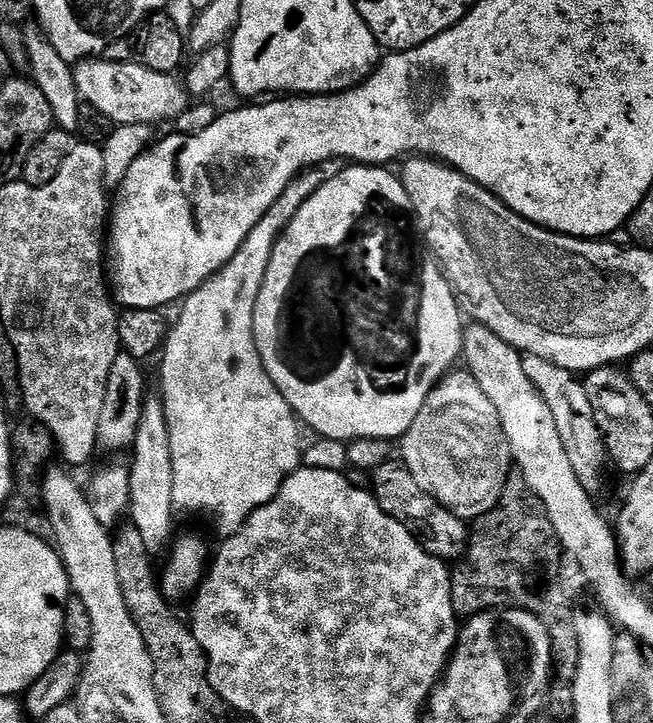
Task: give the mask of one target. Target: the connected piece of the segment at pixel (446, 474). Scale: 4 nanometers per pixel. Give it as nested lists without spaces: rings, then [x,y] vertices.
[[[453,370],[432,387],[426,402],[422,402],[422,410],[418,410],[418,418],[414,418],[410,430],[403,436],[403,444],[402,460],[410,474],[414,474],[414,482],[465,522],[475,522],[479,516],[494,510],[502,498],[502,490],[508,485],[508,475],[514,471],[512,447],[502,430],[502,418],[498,418],[494,402],[482,394],[482,386],[478,386],[467,370]]]

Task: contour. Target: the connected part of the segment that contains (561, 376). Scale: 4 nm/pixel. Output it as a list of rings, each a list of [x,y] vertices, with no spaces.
[[[525,355],[522,370],[526,370],[526,378],[530,378],[542,398],[546,398],[546,406],[550,406],[550,415],[558,425],[558,438],[562,438],[562,446],[566,446],[566,454],[570,458],[570,466],[574,466],[574,474],[578,474],[578,482],[582,482],[587,492],[599,494],[604,488],[604,467],[609,467],[610,459],[583,379],[577,373],[562,370],[562,366],[554,366],[554,362],[546,362],[546,358],[537,356]]]

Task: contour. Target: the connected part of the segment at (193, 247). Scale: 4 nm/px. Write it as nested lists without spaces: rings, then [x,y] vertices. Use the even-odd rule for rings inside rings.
[[[327,95],[301,96],[295,98],[272,98],[267,102],[252,102],[249,108],[236,108],[233,112],[217,115],[216,120],[206,130],[197,136],[182,136],[171,134],[165,140],[157,139],[151,148],[143,154],[126,170],[126,178],[122,178],[120,187],[115,189],[114,203],[110,208],[110,284],[114,289],[114,296],[125,309],[130,308],[158,308],[163,309],[164,304],[183,301],[191,292],[197,292],[203,284],[214,274],[218,274],[238,254],[238,246],[246,242],[250,230],[262,222],[266,210],[278,202],[282,190],[290,186],[290,182],[300,173],[309,168],[327,165],[328,160],[328,100]]]

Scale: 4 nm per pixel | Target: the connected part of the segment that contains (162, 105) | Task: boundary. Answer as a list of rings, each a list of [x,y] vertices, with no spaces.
[[[93,58],[91,60],[81,60],[79,64],[75,65],[74,71],[79,99],[85,104],[102,110],[102,114],[106,114],[106,118],[110,118],[118,126],[122,124],[159,126],[163,120],[175,121],[177,116],[183,114],[190,107],[190,93],[181,81],[179,84],[175,80],[177,78],[175,75],[166,72],[155,72],[139,62],[119,64],[103,58]]]

